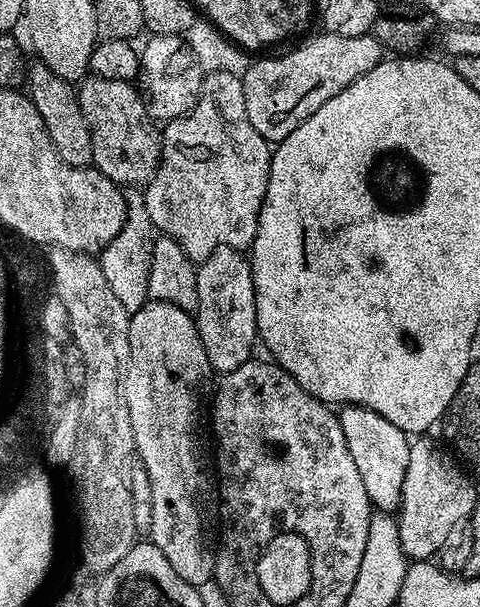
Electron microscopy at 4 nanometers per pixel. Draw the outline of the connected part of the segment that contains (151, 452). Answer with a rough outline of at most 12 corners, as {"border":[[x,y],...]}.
{"border":[[128,317],[126,410],[150,478],[146,532],[178,578],[216,570],[196,423],[197,321]]}

